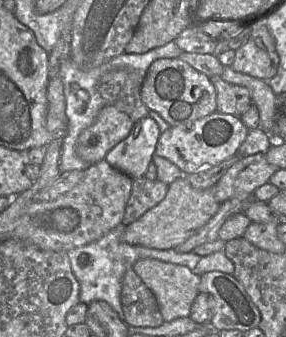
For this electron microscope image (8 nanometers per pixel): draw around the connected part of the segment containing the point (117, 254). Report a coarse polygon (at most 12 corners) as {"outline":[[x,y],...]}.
{"outline":[[120,223],[67,252],[80,302],[106,301],[124,320],[122,279],[144,258],[186,266],[194,252],[125,243]]}

